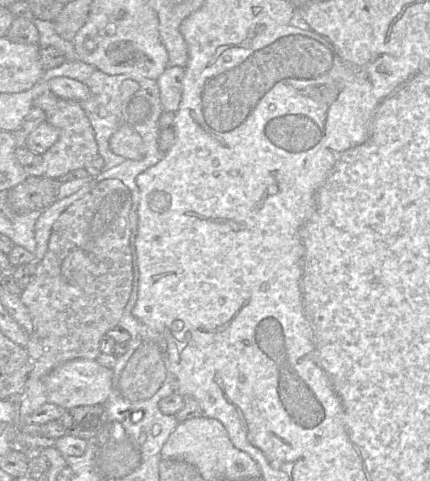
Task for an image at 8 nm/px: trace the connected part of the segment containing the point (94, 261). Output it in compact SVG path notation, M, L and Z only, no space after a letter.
M105 179L99 183L84 197L70 205L52 226L48 249L44 258L37 263L36 274L31 282L23 289L20 299L28 309L33 323L33 331L30 333L29 342L25 346L29 356L32 359L32 371L29 374L28 380L25 385L23 398L17 405L17 425L18 429L21 425L30 424L26 423L26 419L40 406L47 402L45 378L56 367L61 364L74 359L96 360L101 354L100 341L102 337L111 329L115 328L119 323L124 308L130 298L132 282L133 282L133 269L132 269L132 254L130 249L130 240L132 237L131 223L129 220L129 213L131 210L132 198L131 192L128 187L119 179Z

